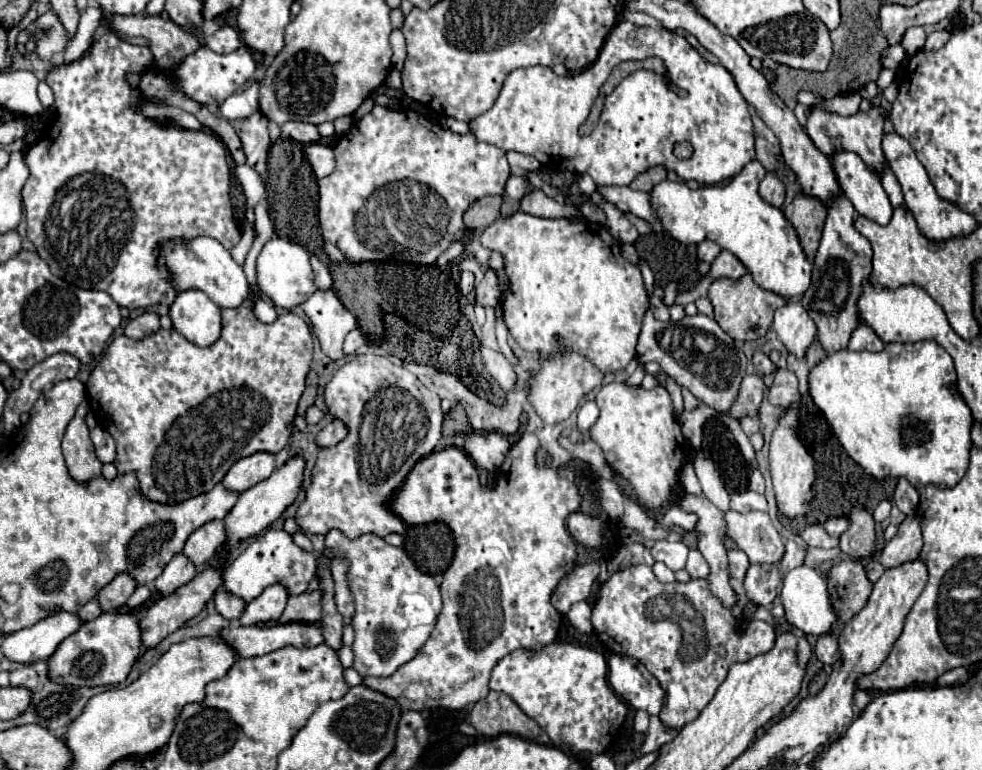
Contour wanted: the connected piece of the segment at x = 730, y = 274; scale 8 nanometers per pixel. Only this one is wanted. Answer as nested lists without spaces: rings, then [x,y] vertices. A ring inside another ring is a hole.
[[[723,250],[719,258],[715,258],[715,262],[711,264],[711,272],[709,272],[711,278],[733,278],[733,280],[741,278],[743,274],[747,274],[745,264],[727,250]]]

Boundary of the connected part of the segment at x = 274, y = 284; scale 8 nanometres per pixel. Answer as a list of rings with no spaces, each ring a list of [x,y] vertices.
[[[271,238],[259,258],[257,258],[257,284],[259,284],[259,290],[271,298],[271,302],[275,306],[281,306],[281,308],[287,308],[291,310],[293,306],[305,302],[313,292],[315,292],[315,274],[311,270],[311,264],[309,264],[309,252],[295,244],[295,242],[289,242],[289,240],[283,240],[283,238]]]

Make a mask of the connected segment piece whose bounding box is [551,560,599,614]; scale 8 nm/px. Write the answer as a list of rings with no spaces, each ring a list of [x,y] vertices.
[[[599,560],[587,562],[587,564],[577,564],[555,588],[551,602],[555,608],[565,614],[573,602],[585,600],[591,592],[593,580],[599,576]]]

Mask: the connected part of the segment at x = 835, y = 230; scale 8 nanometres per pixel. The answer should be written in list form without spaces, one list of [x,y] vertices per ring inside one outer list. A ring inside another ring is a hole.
[[[839,196],[831,204],[827,204],[829,214],[823,228],[823,238],[815,256],[815,266],[811,270],[811,286],[805,290],[801,304],[807,310],[807,314],[813,318],[817,326],[817,342],[823,346],[825,354],[833,354],[841,348],[847,348],[851,332],[861,324],[857,300],[863,294],[863,286],[867,280],[871,280],[873,266],[873,250],[871,242],[859,234],[853,226],[853,204]]]

